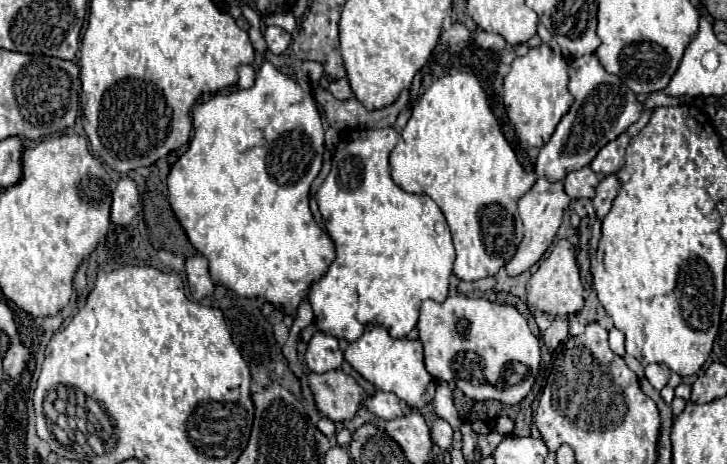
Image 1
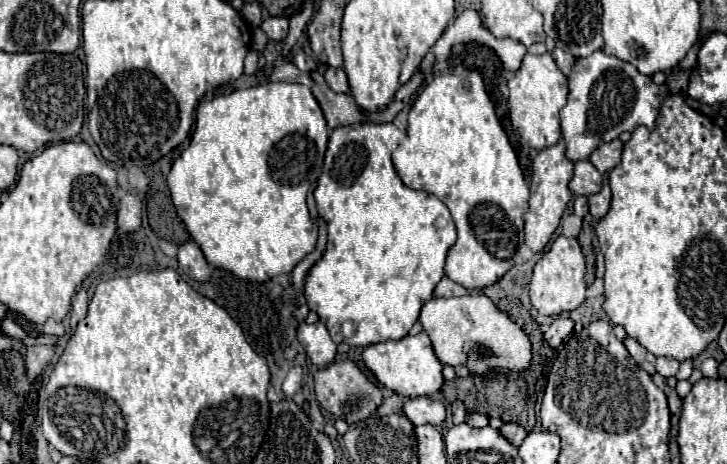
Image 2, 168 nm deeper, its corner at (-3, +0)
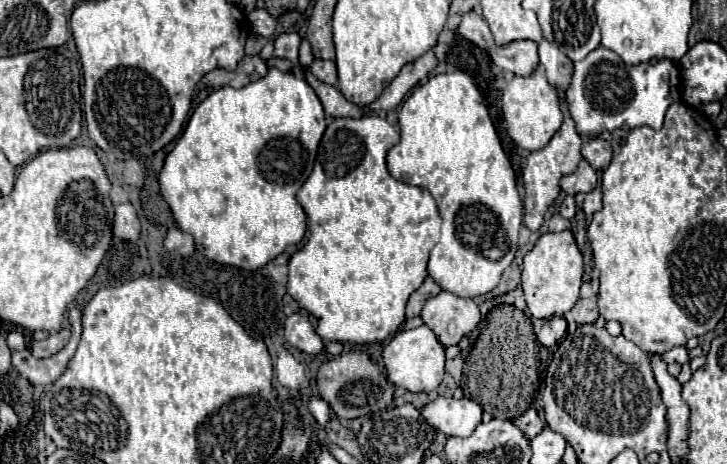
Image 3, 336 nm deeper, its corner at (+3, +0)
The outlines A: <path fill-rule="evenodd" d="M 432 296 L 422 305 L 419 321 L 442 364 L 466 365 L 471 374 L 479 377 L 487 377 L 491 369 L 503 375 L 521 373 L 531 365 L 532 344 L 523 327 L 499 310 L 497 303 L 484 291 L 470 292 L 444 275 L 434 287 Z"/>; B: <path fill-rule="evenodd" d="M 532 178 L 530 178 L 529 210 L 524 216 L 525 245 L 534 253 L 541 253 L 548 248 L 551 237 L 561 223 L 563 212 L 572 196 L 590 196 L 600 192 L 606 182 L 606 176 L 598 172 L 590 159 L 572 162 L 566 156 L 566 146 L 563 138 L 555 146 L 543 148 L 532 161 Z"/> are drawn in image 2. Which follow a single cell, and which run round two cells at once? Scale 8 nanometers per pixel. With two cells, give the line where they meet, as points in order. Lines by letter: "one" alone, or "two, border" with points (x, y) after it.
A: two, border (469, 292), (456, 296), (433, 297)
B: two, border (575, 162), (573, 174), (568, 183), (568, 189), (572, 195)

